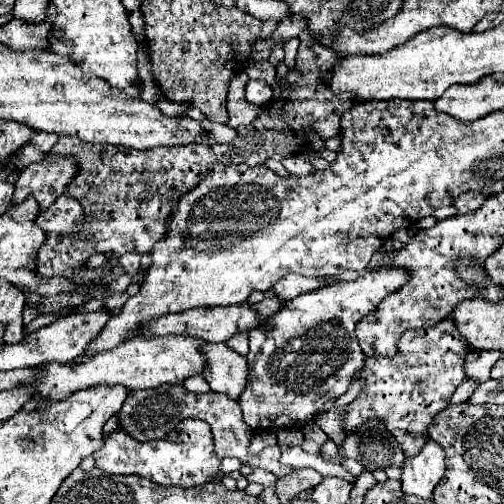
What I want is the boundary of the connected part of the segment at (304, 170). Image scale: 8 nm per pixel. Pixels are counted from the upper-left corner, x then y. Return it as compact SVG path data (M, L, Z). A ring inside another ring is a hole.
M291 155L281 162L288 173L299 177L304 177L314 172L314 167L300 156Z

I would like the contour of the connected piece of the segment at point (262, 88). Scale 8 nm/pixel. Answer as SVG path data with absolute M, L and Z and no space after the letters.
M262 79L248 81L248 85L246 85L246 101L248 103L264 105L270 101L270 97L272 97L272 87L266 81L262 81Z

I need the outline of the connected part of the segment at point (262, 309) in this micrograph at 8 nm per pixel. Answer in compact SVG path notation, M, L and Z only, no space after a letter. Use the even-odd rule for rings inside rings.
M270 297L270 299L264 299L264 301L256 303L256 305L254 305L254 309L258 311L258 315L260 315L260 317L268 319L268 317L272 317L272 313L276 313L276 309L280 309L280 305L282 305L282 303L284 303L284 301L282 301L282 299L278 299L278 297Z

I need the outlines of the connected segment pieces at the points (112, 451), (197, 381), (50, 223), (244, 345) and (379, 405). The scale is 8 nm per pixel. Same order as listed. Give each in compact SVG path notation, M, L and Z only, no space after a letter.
M185 419L168 433L168 437L148 443L138 443L124 431L116 429L104 439L100 451L94 453L96 467L108 473L120 475L140 475L160 485L176 487L196 487L208 483L220 471L220 459L214 455L214 441L210 427L202 420Z
M194 375L194 377L186 379L184 387L188 391L192 391L192 393L208 393L210 391L210 387L208 387L208 383L206 383L206 379L202 375Z
M60 195L48 209L40 211L36 225L42 227L46 233L58 233L58 235L70 235L84 225L84 213L78 201L72 197Z
M238 333L238 335L234 335L228 343L226 343L230 349L234 349L236 353L240 353L240 355L248 355L248 335L246 333Z
M444 319L428 329L414 329L404 331L398 341L398 353L396 357L366 357L364 369L352 377L352 381L362 381L364 387L360 395L346 407L346 417L342 423L342 429L346 435L356 433L360 427L364 427L368 421L380 419L386 427L386 431L396 439L400 449L406 457L414 457L414 453L420 453L420 449L426 443L426 427L434 419L438 411L442 411L448 403L456 387L464 381L464 357L466 357L466 341L456 333L456 327L450 319Z

